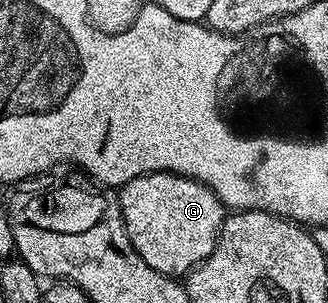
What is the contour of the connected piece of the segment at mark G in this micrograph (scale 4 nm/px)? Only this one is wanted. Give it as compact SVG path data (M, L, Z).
M157 171L128 181L116 195L132 249L156 273L185 277L212 253L228 211L216 193L198 179Z

